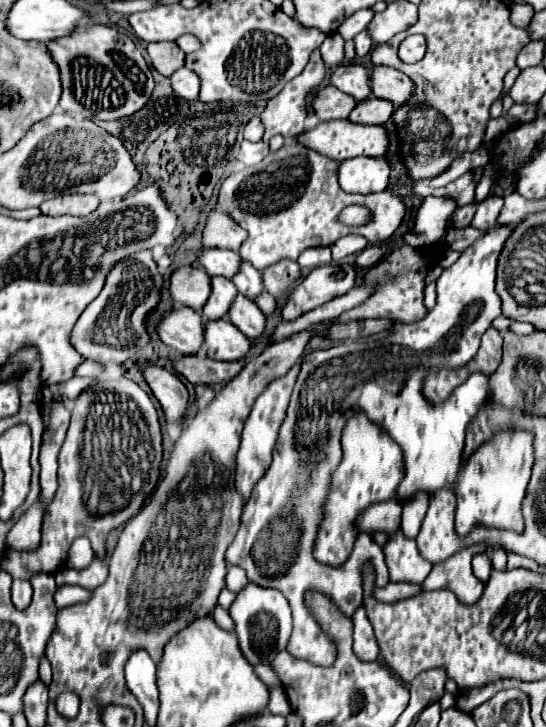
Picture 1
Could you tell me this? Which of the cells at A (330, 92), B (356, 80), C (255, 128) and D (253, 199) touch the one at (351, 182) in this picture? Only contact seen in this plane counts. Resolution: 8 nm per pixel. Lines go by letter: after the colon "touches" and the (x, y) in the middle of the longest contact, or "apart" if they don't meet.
A: apart
B: apart
C: apart
D: touches (353, 192)

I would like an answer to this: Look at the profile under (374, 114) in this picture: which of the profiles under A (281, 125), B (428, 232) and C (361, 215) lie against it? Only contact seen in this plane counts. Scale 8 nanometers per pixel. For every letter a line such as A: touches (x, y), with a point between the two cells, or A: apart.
A: apart
B: apart
C: apart

